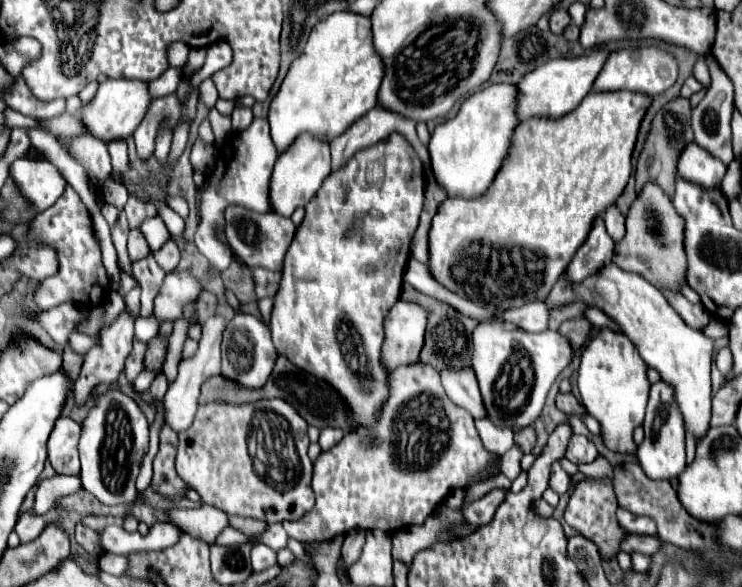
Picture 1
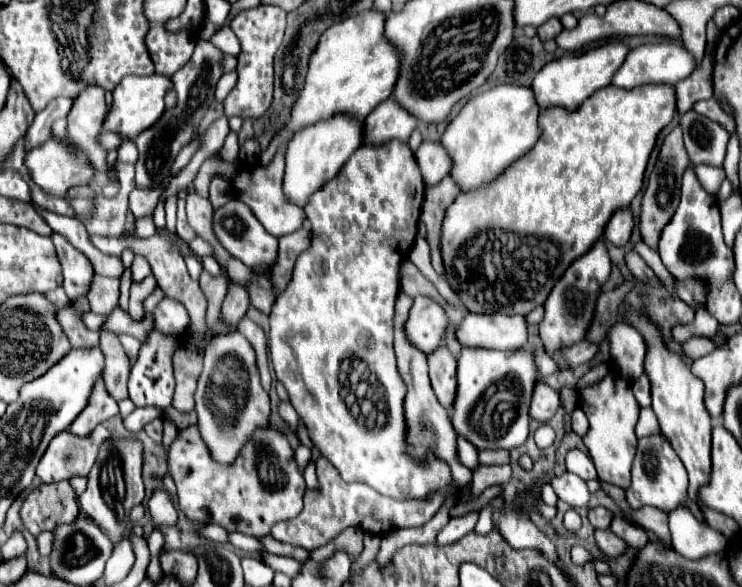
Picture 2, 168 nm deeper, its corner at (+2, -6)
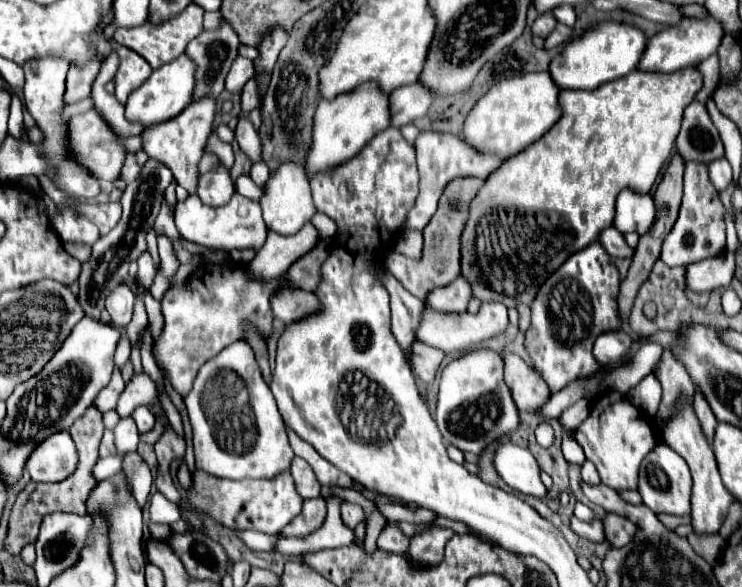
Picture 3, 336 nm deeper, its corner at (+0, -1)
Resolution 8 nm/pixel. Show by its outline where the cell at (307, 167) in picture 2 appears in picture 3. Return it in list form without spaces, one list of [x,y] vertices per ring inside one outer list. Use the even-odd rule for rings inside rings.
[[[365,82],[365,86],[357,86],[349,94],[339,94],[333,100],[321,100],[315,124],[313,124],[313,150],[309,150],[307,160],[307,176],[313,176],[315,170],[327,170],[337,166],[337,162],[345,162],[357,154],[373,134],[389,128],[389,94],[385,94],[377,82]]]

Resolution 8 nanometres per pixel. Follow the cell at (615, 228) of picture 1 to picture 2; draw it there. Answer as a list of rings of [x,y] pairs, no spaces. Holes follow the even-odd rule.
[[[617,209],[613,213],[613,217],[609,219],[607,227],[605,227],[605,233],[603,233],[603,239],[617,245],[617,247],[623,247],[627,245],[629,241],[629,235],[631,235],[631,229],[633,229],[633,217],[631,217],[631,211],[629,209]]]

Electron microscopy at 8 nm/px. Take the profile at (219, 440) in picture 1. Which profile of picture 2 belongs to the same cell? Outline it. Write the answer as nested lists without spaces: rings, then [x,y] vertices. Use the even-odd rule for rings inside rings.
[[[271,423],[267,427],[259,427],[253,437],[243,445],[239,455],[231,465],[221,465],[211,457],[211,451],[207,449],[207,443],[203,441],[199,427],[189,425],[181,429],[167,449],[167,473],[173,477],[177,485],[177,495],[179,495],[179,507],[181,511],[199,523],[217,523],[225,527],[227,531],[239,531],[245,535],[269,535],[271,527],[277,521],[293,519],[301,513],[303,509],[303,493],[305,493],[305,479],[303,473],[299,471],[299,465],[295,461],[295,451],[289,443],[289,437],[283,429],[273,427]]]

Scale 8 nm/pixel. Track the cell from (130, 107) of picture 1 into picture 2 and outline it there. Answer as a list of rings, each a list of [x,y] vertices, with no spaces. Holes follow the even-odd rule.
[[[157,73],[149,75],[149,77],[137,77],[137,75],[125,77],[113,89],[113,103],[107,109],[107,115],[103,121],[103,131],[113,131],[127,139],[135,139],[141,131],[151,127],[159,119],[159,115],[163,115],[163,111],[165,111],[163,97],[171,87],[173,87],[171,79],[157,75]]]

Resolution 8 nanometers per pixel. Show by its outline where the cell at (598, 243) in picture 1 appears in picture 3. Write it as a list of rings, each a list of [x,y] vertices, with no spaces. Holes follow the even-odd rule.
[[[599,242],[569,256],[541,286],[531,304],[531,326],[525,332],[525,350],[531,356],[533,370],[547,382],[549,392],[557,394],[575,380],[587,380],[603,368],[593,358],[591,348],[599,334],[621,330],[617,310],[619,270]]]

